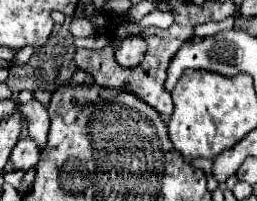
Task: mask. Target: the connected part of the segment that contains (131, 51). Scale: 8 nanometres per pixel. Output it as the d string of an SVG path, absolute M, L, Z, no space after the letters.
M140 35L129 36L115 52L115 60L125 68L133 68L143 62L143 56L147 52L147 42Z

